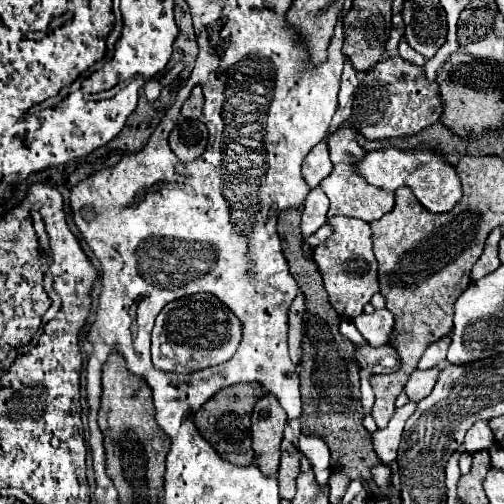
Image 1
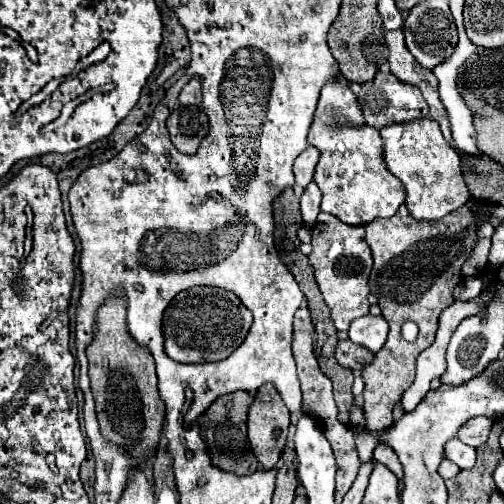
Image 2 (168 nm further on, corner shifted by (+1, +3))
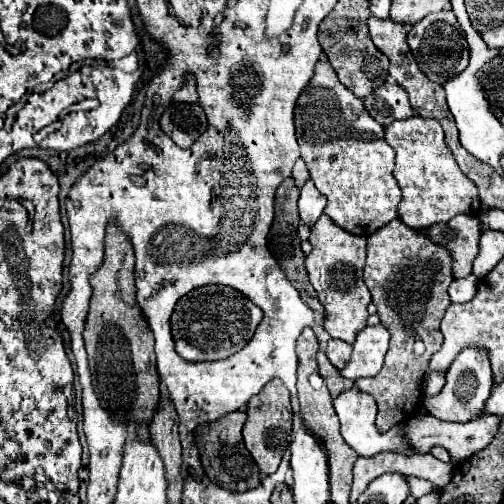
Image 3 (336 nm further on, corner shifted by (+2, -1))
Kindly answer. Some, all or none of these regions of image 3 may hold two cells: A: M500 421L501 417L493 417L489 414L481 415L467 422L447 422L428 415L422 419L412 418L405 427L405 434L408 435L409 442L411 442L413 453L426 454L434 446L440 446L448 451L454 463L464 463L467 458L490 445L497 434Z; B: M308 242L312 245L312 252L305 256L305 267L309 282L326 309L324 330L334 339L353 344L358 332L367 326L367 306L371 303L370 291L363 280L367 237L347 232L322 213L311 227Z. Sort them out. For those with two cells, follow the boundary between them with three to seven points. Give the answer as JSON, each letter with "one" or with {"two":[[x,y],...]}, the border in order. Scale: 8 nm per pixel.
{"A":"one","B":"one"}

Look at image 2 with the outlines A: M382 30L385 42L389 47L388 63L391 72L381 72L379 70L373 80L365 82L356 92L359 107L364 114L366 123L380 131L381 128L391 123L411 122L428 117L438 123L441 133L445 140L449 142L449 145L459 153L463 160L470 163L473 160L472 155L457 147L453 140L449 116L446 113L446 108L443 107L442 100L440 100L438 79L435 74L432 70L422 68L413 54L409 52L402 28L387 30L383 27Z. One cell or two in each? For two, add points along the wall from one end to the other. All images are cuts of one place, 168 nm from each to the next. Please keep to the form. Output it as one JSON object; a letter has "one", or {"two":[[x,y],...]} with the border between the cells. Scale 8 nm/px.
{"A":{"two":[[391,71],[396,77],[414,85],[420,91],[428,106],[428,116]]}}

